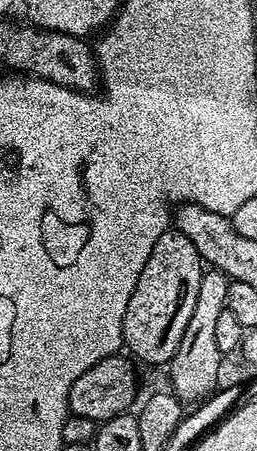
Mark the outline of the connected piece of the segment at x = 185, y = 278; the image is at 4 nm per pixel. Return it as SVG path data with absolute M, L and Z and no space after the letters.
M171 227L164 235L160 235L160 239L156 239L156 247L152 247L152 255L148 255L148 263L144 263L144 271L140 271L140 279L136 279L136 287L128 299L128 311L124 311L122 343L127 350L131 349L129 352L135 358L138 356L146 365L169 366L172 355L176 355L176 347L180 347L184 327L188 327L188 318L196 307L196 295L200 291L203 272L203 259L196 247L192 247L188 235Z

